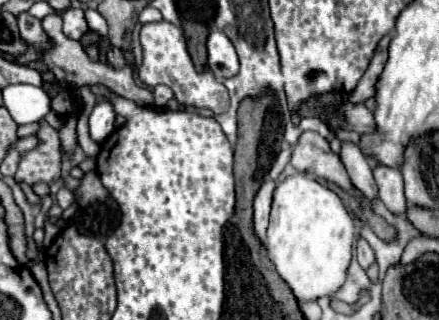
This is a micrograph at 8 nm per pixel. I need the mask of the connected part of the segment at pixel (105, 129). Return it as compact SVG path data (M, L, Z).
M107 99L93 107L89 115L89 135L95 143L103 143L115 129L115 111Z

